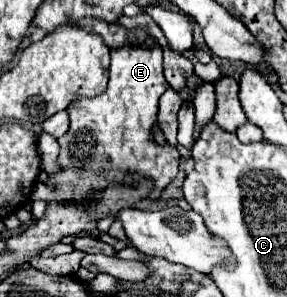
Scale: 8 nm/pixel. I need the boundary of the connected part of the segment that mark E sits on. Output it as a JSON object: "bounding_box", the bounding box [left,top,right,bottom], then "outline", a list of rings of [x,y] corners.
{"bounding_box":[31,31,179,203],"outline":[[[129,31],[143,41],[139,47],[125,47],[111,51],[109,85],[103,95],[93,99],[73,101],[67,113],[71,119],[69,131],[59,137],[59,173],[49,175],[49,185],[37,183],[31,191],[31,201],[49,203],[85,203],[97,199],[107,185],[131,185],[139,177],[153,181],[153,191],[149,199],[157,199],[161,191],[179,173],[179,151],[165,143],[159,145],[153,137],[153,127],[157,125],[159,97],[169,89],[163,75],[163,51],[159,43],[145,31]]]}

